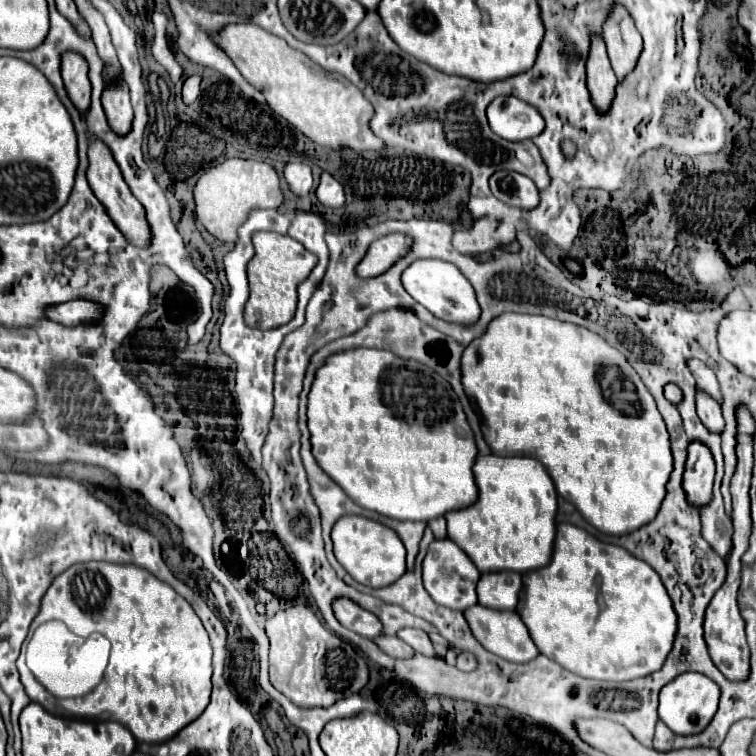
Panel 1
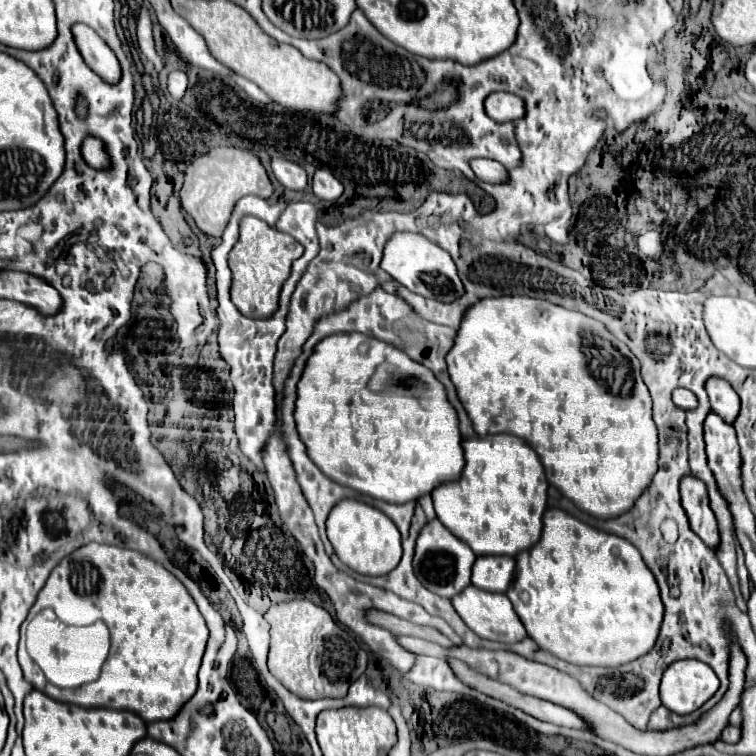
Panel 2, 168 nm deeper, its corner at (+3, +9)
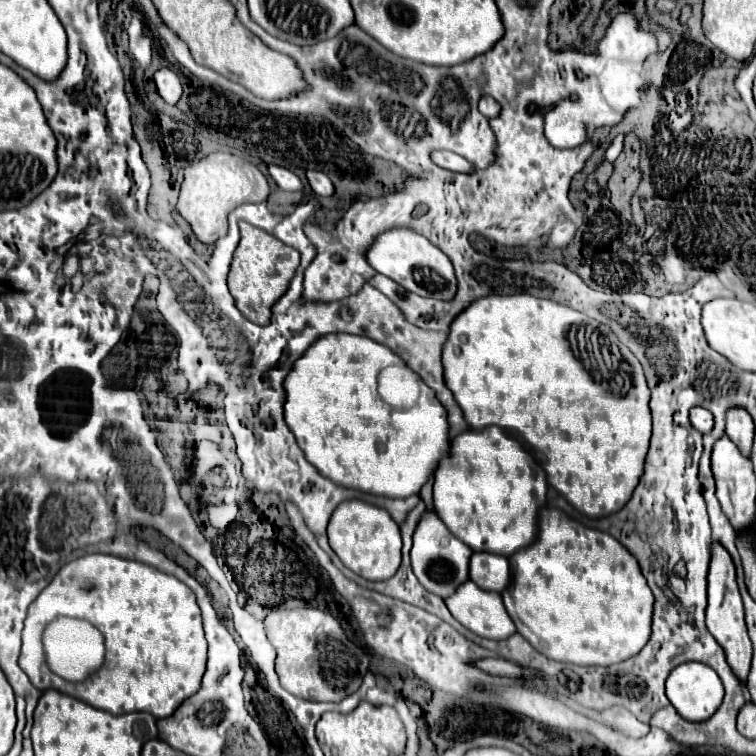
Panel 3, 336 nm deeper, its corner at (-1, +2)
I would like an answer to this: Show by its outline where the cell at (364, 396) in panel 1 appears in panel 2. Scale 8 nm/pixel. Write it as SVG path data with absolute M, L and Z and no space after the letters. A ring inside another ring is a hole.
M336 334L314 348L314 354L306 362L304 376L298 382L294 418L300 438L308 448L308 456L328 478L390 504L416 502L436 486L458 480L464 470L460 422L454 406L448 402L444 384L430 374L426 366L372 336ZM384 362L396 368L398 380L394 384L386 384L382 392L374 392L368 388L368 382L374 376L376 366Z

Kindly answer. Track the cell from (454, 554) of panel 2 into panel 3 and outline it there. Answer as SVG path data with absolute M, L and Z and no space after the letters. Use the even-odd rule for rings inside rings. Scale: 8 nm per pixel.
M426 511L422 515L422 519L418 521L416 531L414 531L414 545L412 545L410 557L412 557L414 575L426 589L440 595L442 599L450 597L450 593L454 593L458 589L458 585L468 581L470 555L472 555L472 549L466 543L458 541L448 531L448 527L442 523L442 519L434 511Z

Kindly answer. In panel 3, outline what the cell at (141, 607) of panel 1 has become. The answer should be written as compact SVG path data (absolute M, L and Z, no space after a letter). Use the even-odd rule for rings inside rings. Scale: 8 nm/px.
M84 555L80 559L74 559L66 563L52 583L40 593L40 597L30 605L28 617L24 621L24 633L22 633L22 653L20 653L20 667L30 677L32 685L38 689L54 687L66 695L72 695L96 709L122 715L130 711L146 711L154 717L170 717L178 705L194 695L200 689L200 679L204 675L206 667L206 637L202 631L202 619L200 619L200 607L196 603L194 593L182 585L176 577L170 577L154 567L148 567L140 561L130 561L114 555ZM56 617L74 617L88 623L94 623L94 627L104 635L106 639L106 661L102 667L86 677L80 683L64 681L56 673L52 673L46 665L44 647L42 647L42 633L50 621Z

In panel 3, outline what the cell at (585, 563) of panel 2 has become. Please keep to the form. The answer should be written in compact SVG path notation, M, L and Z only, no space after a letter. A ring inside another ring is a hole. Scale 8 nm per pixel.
M542 507L538 511L538 535L528 547L510 557L512 581L502 591L504 607L516 631L542 655L572 665L614 665L638 653L650 639L654 595L640 573L638 561L612 535L590 529L564 511Z

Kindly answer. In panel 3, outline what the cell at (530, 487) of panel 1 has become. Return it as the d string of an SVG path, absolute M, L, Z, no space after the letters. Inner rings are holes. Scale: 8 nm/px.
M490 425L486 429L468 429L452 439L450 455L438 463L434 481L434 511L446 527L472 551L488 551L510 557L516 549L530 545L538 533L538 509L546 503L544 469L532 459L524 447L508 437L502 429Z

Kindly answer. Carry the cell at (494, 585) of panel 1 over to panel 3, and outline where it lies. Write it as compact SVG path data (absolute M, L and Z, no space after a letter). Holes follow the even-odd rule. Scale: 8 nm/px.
M472 553L470 557L470 581L486 591L498 591L510 583L510 565L504 555L496 553Z

